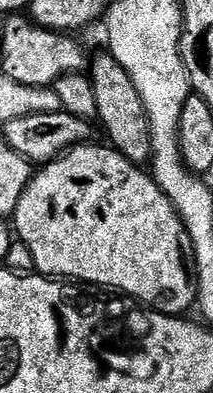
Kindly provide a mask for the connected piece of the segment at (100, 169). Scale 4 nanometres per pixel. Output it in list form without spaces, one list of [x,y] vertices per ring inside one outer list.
[[[93,142],[78,144],[34,175],[17,203],[16,239],[31,250],[38,273],[46,278],[98,284],[114,293],[134,296],[168,316],[188,313],[185,311],[194,307],[197,289],[190,265],[185,265],[187,237],[181,215],[148,171],[123,158],[112,147],[104,147],[96,148]]]

